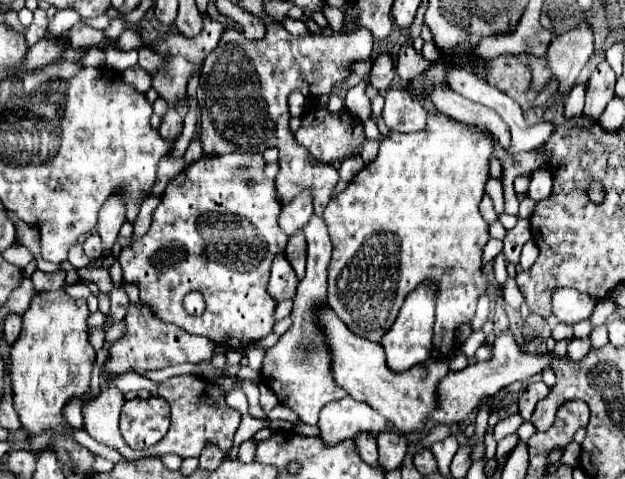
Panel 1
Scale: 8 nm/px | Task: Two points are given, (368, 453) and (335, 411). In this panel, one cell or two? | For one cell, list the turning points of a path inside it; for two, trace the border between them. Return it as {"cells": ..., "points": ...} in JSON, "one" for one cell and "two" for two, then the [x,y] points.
{"cells":"two","points":[[353,439],[360,432],[363,431],[368,431],[375,435]]}

